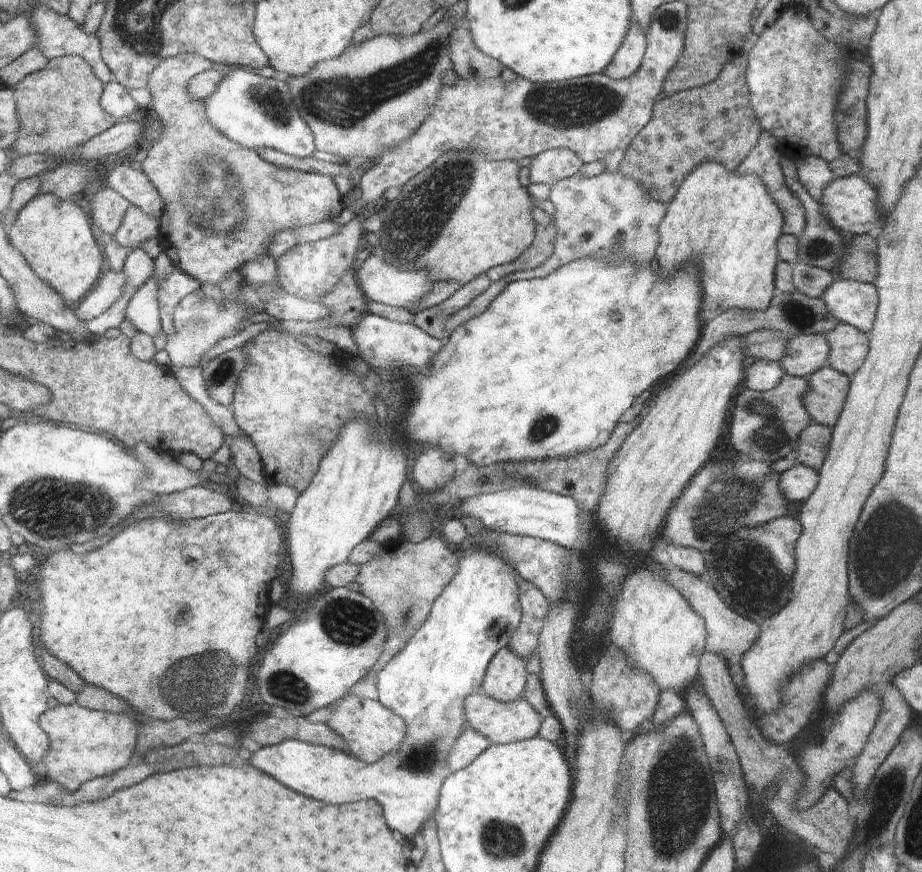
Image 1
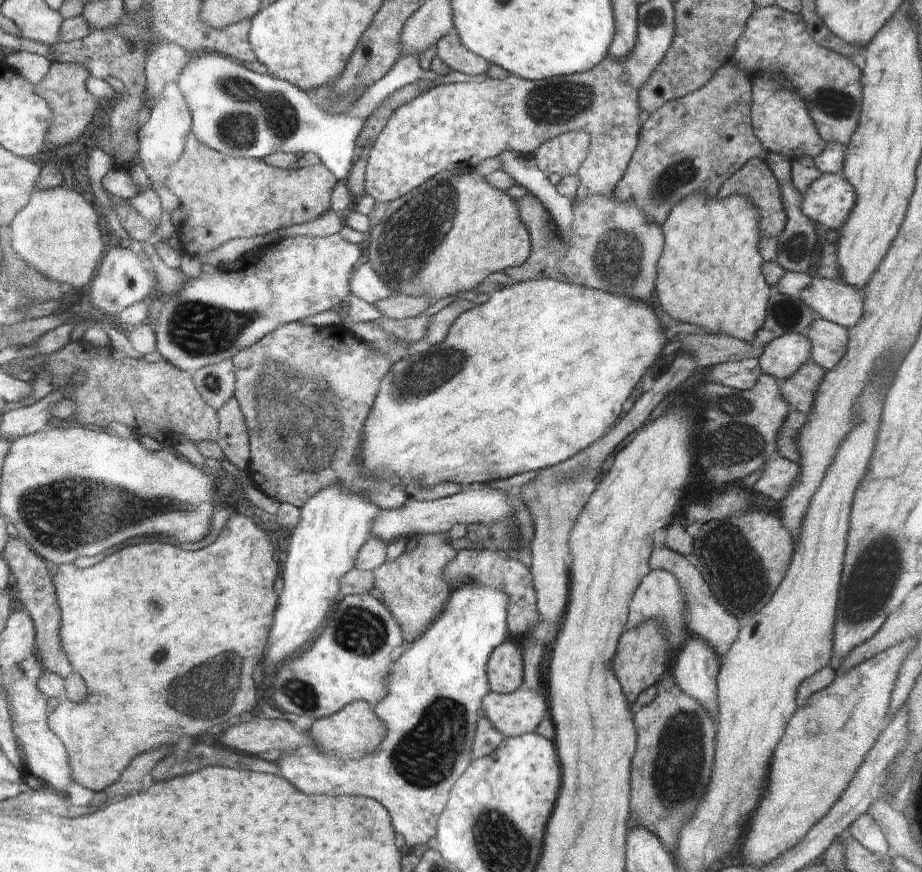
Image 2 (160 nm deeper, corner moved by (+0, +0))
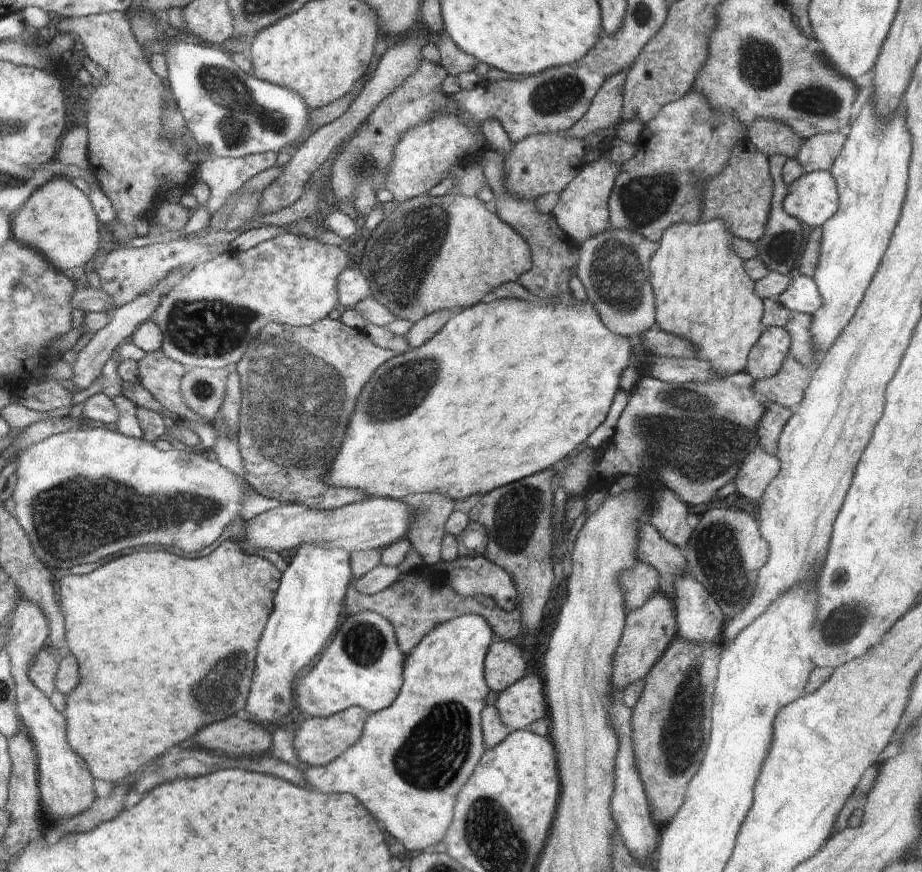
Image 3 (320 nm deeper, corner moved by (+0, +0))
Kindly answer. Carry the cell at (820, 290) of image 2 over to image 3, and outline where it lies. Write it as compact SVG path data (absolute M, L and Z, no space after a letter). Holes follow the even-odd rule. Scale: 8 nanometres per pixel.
M800 274L792 277L790 282L787 290L776 297L776 300L786 310L811 315L822 304L815 280Z

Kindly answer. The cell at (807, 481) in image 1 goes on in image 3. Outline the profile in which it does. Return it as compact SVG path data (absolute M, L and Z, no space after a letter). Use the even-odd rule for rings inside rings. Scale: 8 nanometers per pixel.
M760 447L742 459L734 482L735 492L750 500L759 500L765 486L776 476L779 460L776 455L764 452Z

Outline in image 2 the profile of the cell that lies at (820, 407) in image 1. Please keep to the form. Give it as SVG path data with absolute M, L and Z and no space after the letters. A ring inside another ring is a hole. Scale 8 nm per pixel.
M808 361L802 364L802 368L792 378L781 382L782 397L789 402L791 409L810 417L814 410L814 396L818 392L818 384L822 384L824 376L826 370L822 366Z

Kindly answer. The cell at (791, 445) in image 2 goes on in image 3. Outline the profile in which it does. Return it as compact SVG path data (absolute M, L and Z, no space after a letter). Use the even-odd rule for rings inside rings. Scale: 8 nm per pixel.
M763 399L761 401L765 409L760 420L758 420L758 424L756 424L757 446L764 452L775 455L778 437L782 432L783 426L789 421L794 408Z

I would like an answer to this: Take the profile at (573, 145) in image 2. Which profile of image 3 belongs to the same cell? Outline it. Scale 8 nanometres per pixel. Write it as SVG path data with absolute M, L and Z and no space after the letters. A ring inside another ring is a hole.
M620 71L608 77L592 99L586 116L578 120L567 131L574 138L583 139L596 131L616 127L621 120L623 88L627 71Z

